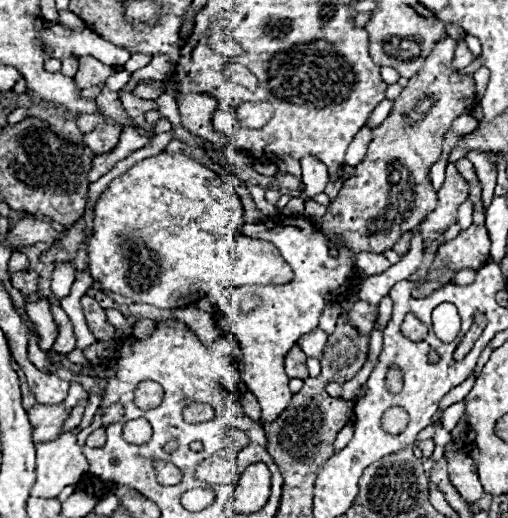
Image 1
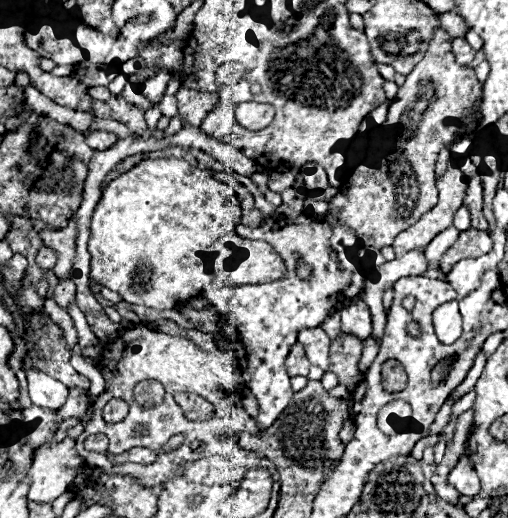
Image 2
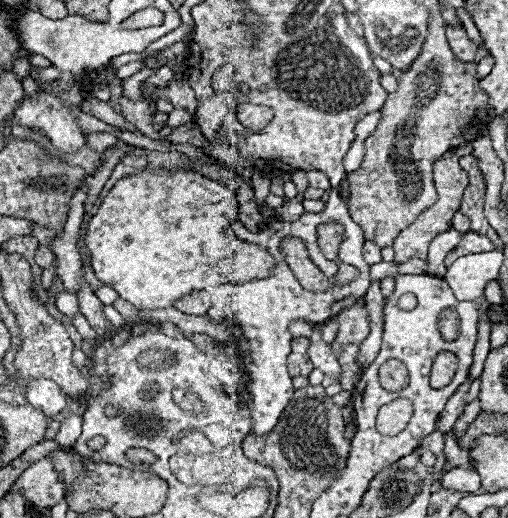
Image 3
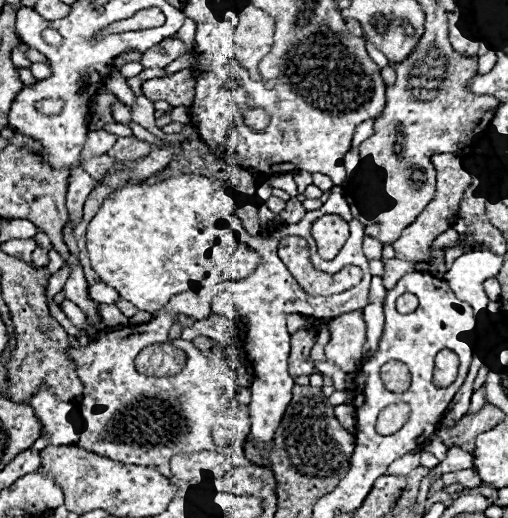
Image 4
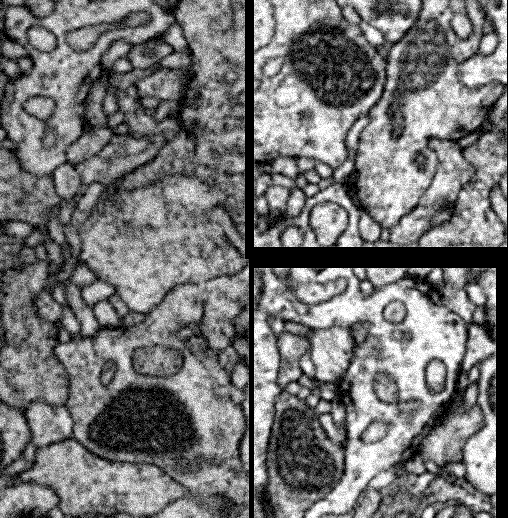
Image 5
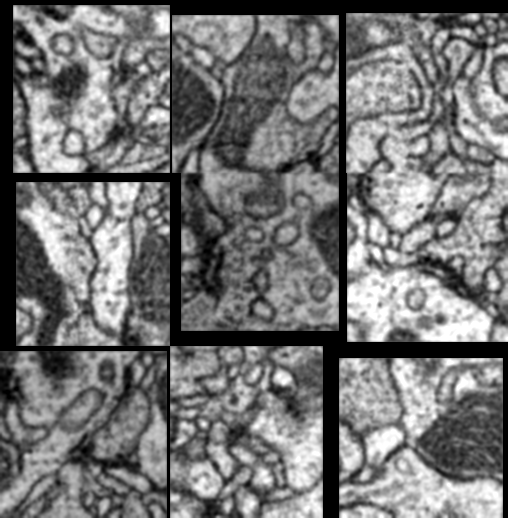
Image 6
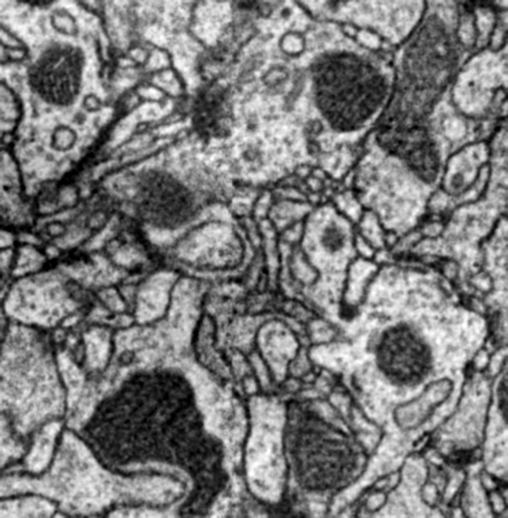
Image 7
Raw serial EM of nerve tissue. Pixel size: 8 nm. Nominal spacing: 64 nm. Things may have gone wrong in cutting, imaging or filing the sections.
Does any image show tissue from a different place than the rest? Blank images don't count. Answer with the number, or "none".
none

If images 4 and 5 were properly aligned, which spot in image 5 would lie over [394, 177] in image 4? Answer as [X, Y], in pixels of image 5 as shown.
[392, 164]

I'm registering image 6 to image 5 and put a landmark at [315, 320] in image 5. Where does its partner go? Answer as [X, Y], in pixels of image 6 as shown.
[504, 150]

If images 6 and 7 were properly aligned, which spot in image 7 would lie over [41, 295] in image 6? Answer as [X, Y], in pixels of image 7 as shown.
[195, 459]

